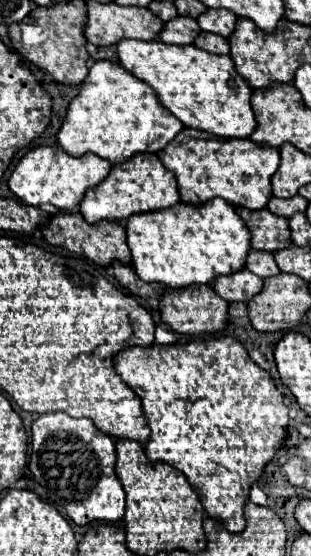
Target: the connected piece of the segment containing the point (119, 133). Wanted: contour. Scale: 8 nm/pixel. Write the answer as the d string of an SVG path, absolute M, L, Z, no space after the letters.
M100 60L90 68L80 94L70 102L66 122L58 132L58 144L72 156L88 152L106 158L112 164L122 164L136 154L156 154L184 128L184 124L166 110L156 92L120 64Z

